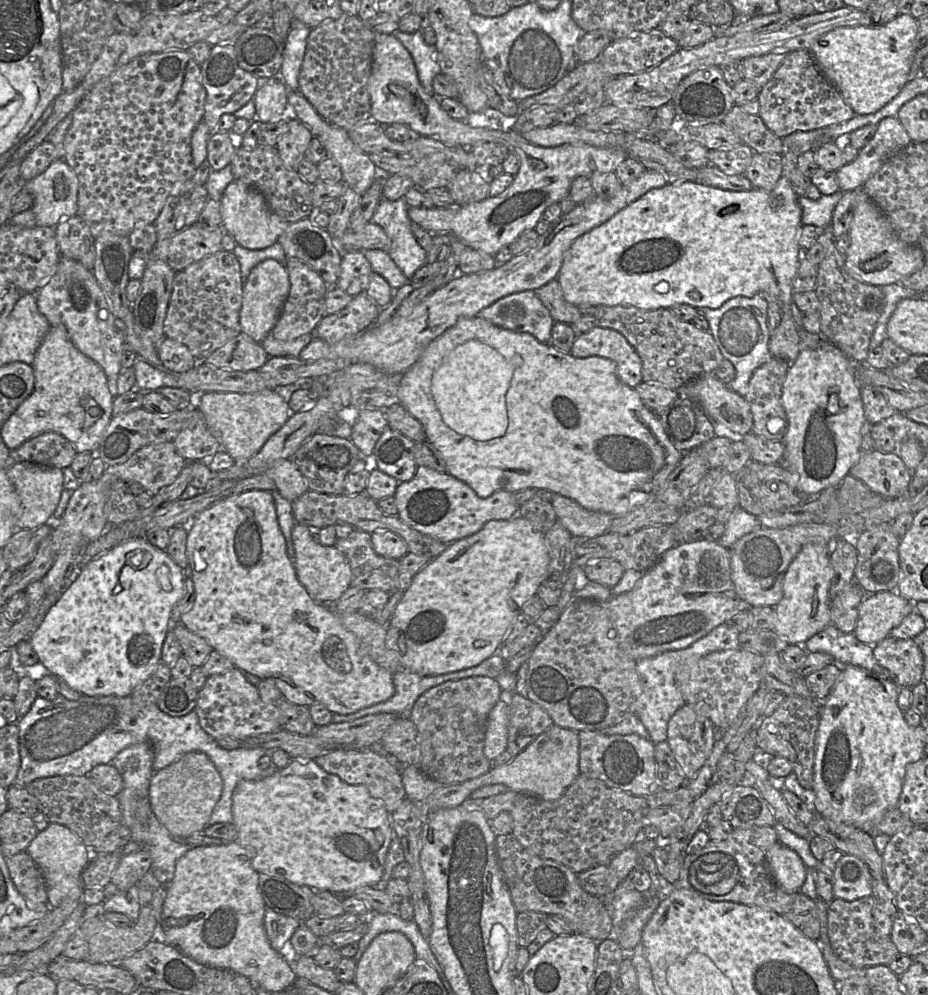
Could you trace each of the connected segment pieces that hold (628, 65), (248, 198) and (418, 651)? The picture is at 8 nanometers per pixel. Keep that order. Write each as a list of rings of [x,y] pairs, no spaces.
[[[660,28],[633,32],[612,41],[600,54],[598,61],[613,77],[645,72],[673,55],[680,47]]]
[[[234,179],[226,187],[221,199],[221,217],[224,232],[230,233],[236,243],[248,249],[265,249],[277,242],[290,223],[274,213],[264,196],[242,180]]]
[[[520,517],[488,521],[475,534],[448,544],[444,552],[418,571],[408,589],[404,591],[387,625],[386,646],[400,655],[400,661],[404,668],[403,671],[414,672],[422,676],[447,674],[479,665],[497,653],[516,617],[522,612],[523,604],[536,594],[540,583],[550,575],[549,564],[550,558],[544,534],[536,530],[529,520]]]

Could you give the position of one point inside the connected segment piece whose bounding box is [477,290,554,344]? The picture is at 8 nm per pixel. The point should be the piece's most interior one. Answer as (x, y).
(523, 311)

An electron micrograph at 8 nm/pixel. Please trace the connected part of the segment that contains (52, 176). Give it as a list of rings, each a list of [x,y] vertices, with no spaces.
[[[58,158],[43,173],[23,184],[33,197],[31,210],[39,226],[56,227],[62,220],[76,215],[78,209],[78,179],[72,168]]]

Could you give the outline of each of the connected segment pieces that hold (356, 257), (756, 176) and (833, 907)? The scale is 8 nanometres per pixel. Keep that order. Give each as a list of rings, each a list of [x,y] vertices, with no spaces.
[[[350,250],[342,253],[340,276],[337,287],[355,297],[366,292],[372,267],[361,251]]]
[[[754,153],[746,172],[746,177],[754,188],[771,190],[782,176],[784,154]]]
[[[872,895],[855,901],[834,898],[828,903],[828,937],[831,947],[841,960],[857,968],[889,965],[900,953],[891,936],[878,936],[876,933],[873,908]]]

